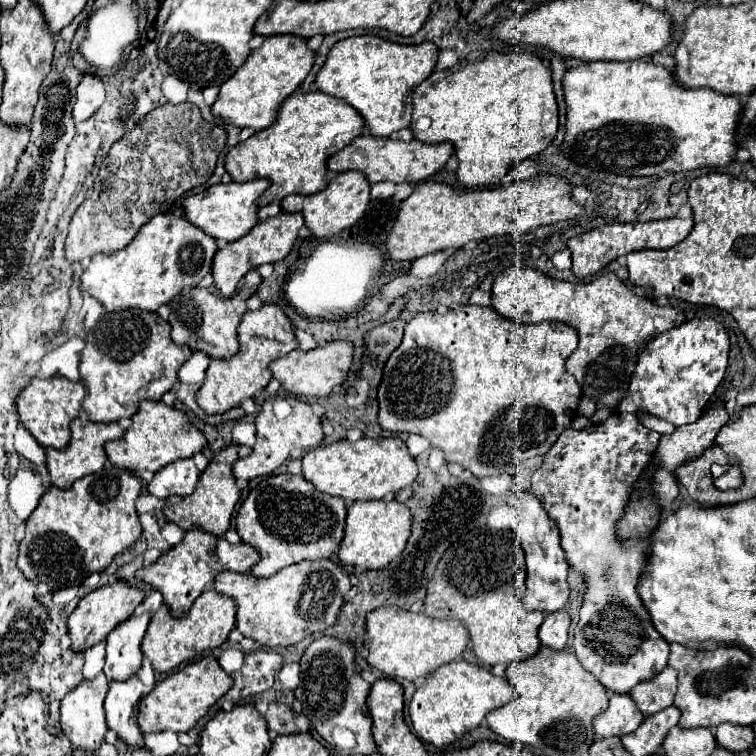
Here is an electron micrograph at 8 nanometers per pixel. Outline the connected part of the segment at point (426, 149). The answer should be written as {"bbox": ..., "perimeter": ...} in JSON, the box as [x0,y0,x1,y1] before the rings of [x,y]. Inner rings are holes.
{"bbox":[328,134,454,184],"perimeter":[[[362,134],[358,138],[354,138],[346,148],[342,148],[340,152],[336,152],[330,160],[328,160],[328,170],[330,172],[346,172],[346,170],[358,170],[362,172],[370,184],[380,182],[380,180],[388,180],[394,184],[400,182],[422,182],[428,176],[436,174],[438,170],[444,168],[444,164],[448,162],[448,158],[452,156],[454,148],[448,142],[442,144],[422,144],[418,140],[412,142],[402,142],[402,140],[392,140],[392,138],[376,138],[376,136],[368,136]]]}

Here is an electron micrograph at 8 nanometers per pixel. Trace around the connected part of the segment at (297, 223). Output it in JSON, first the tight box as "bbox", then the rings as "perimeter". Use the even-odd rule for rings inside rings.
{"bbox":[212,212,304,296],"perimeter":[[[280,212],[274,218],[266,218],[264,222],[258,222],[246,236],[242,236],[240,240],[234,240],[230,244],[226,244],[224,248],[220,248],[212,260],[212,276],[214,276],[214,286],[220,290],[220,294],[224,296],[232,296],[236,292],[236,284],[238,280],[252,268],[258,268],[260,264],[272,264],[278,262],[282,258],[288,256],[288,252],[292,250],[294,240],[298,238],[298,230],[302,228],[304,218],[300,212],[296,214],[288,214],[288,212]]]}

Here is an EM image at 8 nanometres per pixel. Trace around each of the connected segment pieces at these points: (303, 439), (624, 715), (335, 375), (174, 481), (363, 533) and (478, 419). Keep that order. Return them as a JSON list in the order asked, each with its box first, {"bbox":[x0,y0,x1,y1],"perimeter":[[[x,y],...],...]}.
[{"bbox":[232,396,324,480],"perimeter":[[[286,396],[284,398],[290,404],[290,414],[284,418],[278,418],[274,412],[274,402],[276,398],[266,398],[266,402],[262,404],[254,424],[256,424],[256,444],[252,448],[252,454],[246,458],[240,458],[234,462],[232,472],[236,478],[242,480],[252,480],[256,476],[270,476],[274,474],[274,470],[290,456],[292,450],[300,448],[300,450],[312,450],[316,446],[320,446],[324,434],[322,434],[322,426],[320,426],[320,418],[312,412],[308,402],[302,402],[298,398]]]},{"bbox":[592,694,644,738],"perimeter":[[[612,694],[610,706],[606,712],[592,720],[594,734],[598,738],[610,736],[626,736],[634,732],[644,722],[644,714],[636,708],[628,694]]]},{"bbox":[270,342,354,398],"perimeter":[[[326,342],[310,352],[294,350],[270,364],[272,376],[280,382],[280,386],[294,394],[294,396],[316,396],[316,398],[326,398],[334,386],[342,384],[346,380],[346,372],[352,364],[352,350],[354,346],[350,342]]]},{"bbox":[146,458,200,498],"perimeter":[[[184,458],[180,462],[170,464],[168,468],[154,474],[154,480],[146,486],[148,492],[156,498],[168,498],[168,496],[188,496],[194,492],[200,470],[196,468],[192,458]]]},{"bbox":[338,500,412,570],"perimeter":[[[372,500],[372,502],[352,502],[348,506],[344,540],[338,550],[340,564],[362,566],[366,570],[380,570],[388,566],[406,546],[410,536],[412,514],[406,504],[396,500]]]},{"bbox":[378,304,580,478],"perimeter":[[[472,304],[460,306],[456,310],[448,310],[446,314],[438,314],[438,312],[416,314],[406,324],[400,346],[392,352],[392,356],[388,358],[388,362],[384,366],[384,376],[378,386],[378,404],[380,404],[378,424],[390,432],[408,432],[408,434],[424,436],[434,448],[444,452],[444,458],[448,464],[460,464],[462,468],[470,470],[476,478],[504,474],[508,470],[508,466],[512,466],[512,464],[520,464],[528,458],[544,456],[550,450],[550,446],[556,442],[556,438],[566,428],[570,428],[570,424],[576,416],[576,410],[578,410],[578,402],[580,402],[580,386],[578,386],[576,378],[566,372],[564,362],[576,350],[576,346],[578,346],[576,330],[572,330],[570,326],[566,326],[562,322],[538,322],[538,324],[512,322],[508,318],[500,318],[492,308],[478,308]]]}]

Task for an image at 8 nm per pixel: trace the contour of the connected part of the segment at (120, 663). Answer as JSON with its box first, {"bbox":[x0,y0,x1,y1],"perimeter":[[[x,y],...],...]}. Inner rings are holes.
{"bbox":[104,614,150,682],"perimeter":[[[148,614],[132,616],[106,636],[104,674],[108,680],[124,682],[140,670],[142,666],[140,642],[146,632],[148,620],[150,620]]]}

